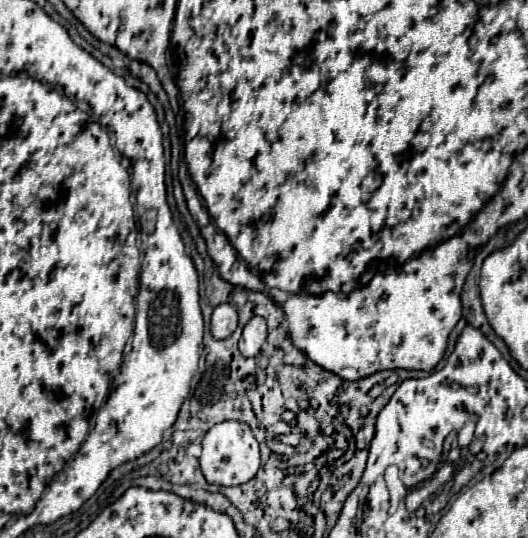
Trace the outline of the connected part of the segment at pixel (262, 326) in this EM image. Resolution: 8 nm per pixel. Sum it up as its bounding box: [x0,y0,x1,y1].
[238,316,266,358]

